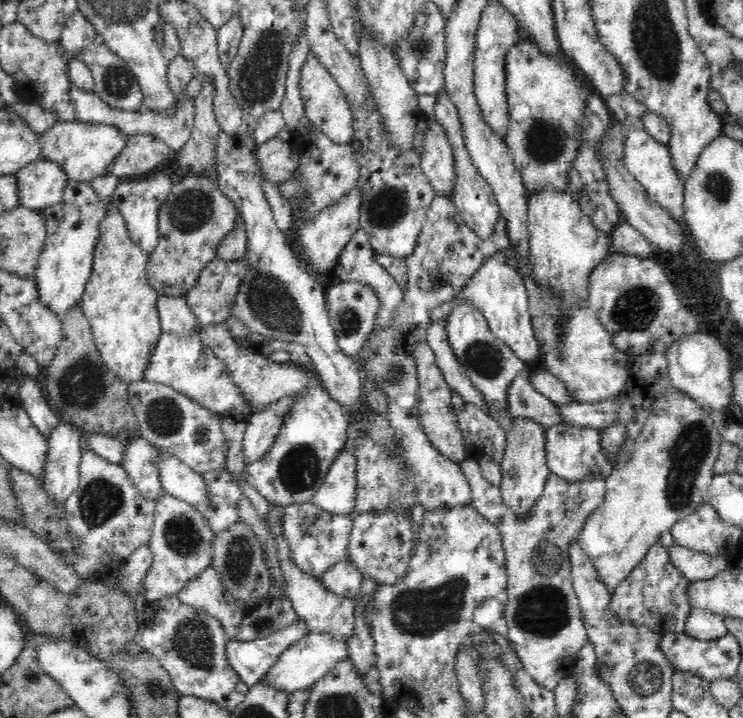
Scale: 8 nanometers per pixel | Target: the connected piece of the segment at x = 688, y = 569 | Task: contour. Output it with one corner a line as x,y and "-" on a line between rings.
674,542
667,551
671,563
690,581
704,581
714,578
727,567
727,557
711,555
686,548

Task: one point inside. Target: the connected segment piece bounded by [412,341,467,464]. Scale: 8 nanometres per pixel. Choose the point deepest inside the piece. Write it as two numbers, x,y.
438,419

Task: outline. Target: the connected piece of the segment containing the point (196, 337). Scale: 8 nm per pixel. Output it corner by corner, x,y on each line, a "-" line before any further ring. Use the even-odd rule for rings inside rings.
163,332
155,344
156,348
144,372
146,381
170,386
214,413
228,414
230,410
236,410
239,417
244,415
244,419
254,414
250,405
242,399
238,387
232,383
224,362
217,358
210,347
205,347
199,333
176,335

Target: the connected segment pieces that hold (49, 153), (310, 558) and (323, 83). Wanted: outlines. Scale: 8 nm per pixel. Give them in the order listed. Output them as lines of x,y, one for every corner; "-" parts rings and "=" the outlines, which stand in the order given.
58,121
46,132
41,133
41,158
61,164
68,177
68,182
87,182
107,174
108,165
120,156
126,146
127,134
115,126
92,122
=
310,502
290,504
284,507
283,537
291,552
291,561
306,574
320,579
335,564
347,560
352,516
330,514
=
312,49
309,50
306,60
303,62
299,85
305,115
311,122
312,128
320,130
336,144
351,144
354,121
350,105
347,103
339,84
322,62
318,61
318,57

